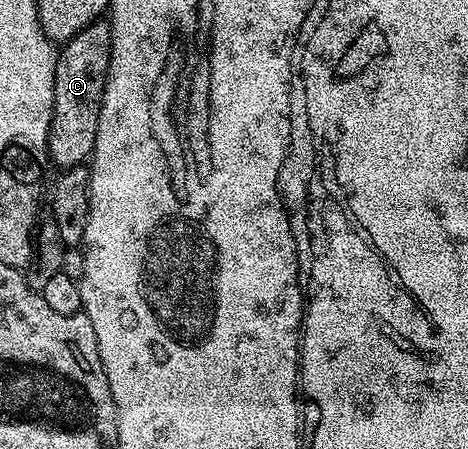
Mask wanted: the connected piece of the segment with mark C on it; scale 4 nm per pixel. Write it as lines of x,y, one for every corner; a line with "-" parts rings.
97,20
92,22
78,36
69,42
63,43
56,60
54,72
54,108
52,109
52,123
48,138
47,157
52,157
52,162
59,168
79,166
87,163
92,156
92,149
96,143
98,132
98,116
100,115
100,101
104,95
104,85
108,79
110,68
110,48
112,47
112,28
107,21

